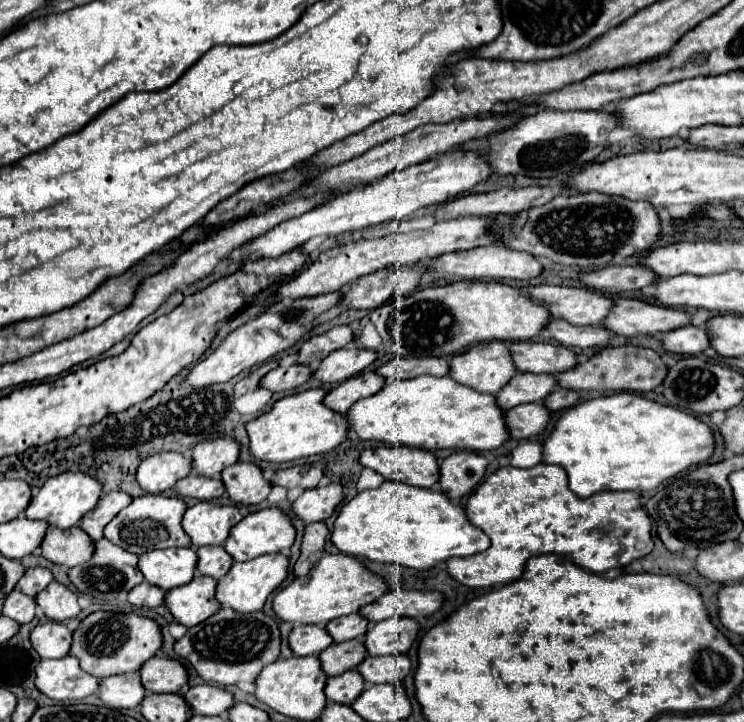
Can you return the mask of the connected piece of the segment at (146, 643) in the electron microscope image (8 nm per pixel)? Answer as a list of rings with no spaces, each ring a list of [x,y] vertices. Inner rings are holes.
[[[92,612],[74,630],[70,654],[80,660],[82,670],[98,678],[112,674],[138,672],[140,666],[150,660],[162,646],[162,630],[152,618],[138,614],[118,614],[118,612]]]

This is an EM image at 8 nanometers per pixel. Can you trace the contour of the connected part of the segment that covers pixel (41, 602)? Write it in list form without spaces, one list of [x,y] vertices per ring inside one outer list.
[[[52,582],[36,598],[38,598],[36,600],[38,606],[44,610],[44,614],[50,620],[58,620],[58,622],[70,620],[70,618],[76,618],[80,612],[78,594],[60,582]]]

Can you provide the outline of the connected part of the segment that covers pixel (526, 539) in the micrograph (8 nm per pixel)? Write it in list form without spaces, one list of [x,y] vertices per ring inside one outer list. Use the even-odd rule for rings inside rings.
[[[538,464],[530,470],[522,470],[514,466],[496,470],[468,498],[466,516],[474,526],[484,530],[492,540],[492,546],[488,550],[474,556],[452,558],[452,562],[448,562],[450,576],[470,588],[514,582],[524,572],[526,562],[540,554],[554,554],[554,552],[570,554],[574,558],[574,564],[586,570],[592,570],[596,574],[602,574],[616,566],[628,566],[632,560],[638,560],[650,554],[654,546],[652,532],[650,532],[652,522],[644,512],[640,504],[640,496],[636,492],[598,492],[590,498],[578,498],[568,488],[566,472],[558,464]]]

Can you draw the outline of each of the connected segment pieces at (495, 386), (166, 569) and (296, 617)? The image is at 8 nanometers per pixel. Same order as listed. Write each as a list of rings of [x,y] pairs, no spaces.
[[[482,342],[450,360],[450,376],[484,394],[498,394],[500,386],[506,386],[516,372],[504,342]]]
[[[166,548],[152,550],[140,556],[138,562],[144,578],[164,590],[172,590],[180,584],[188,584],[196,572],[194,548]]]
[[[328,554],[324,556],[316,568],[310,572],[310,576],[306,578],[296,578],[290,586],[282,588],[276,596],[274,596],[274,612],[280,620],[286,620],[286,622],[294,622],[294,624],[328,624],[330,620],[334,618],[340,618],[340,616],[346,616],[346,614],[352,614],[352,612],[358,612],[360,606],[366,606],[370,602],[374,602],[376,598],[380,598],[382,594],[388,592],[388,584],[382,576],[374,574],[372,570],[368,570],[360,560],[352,558],[352,556],[346,556],[346,554]]]

